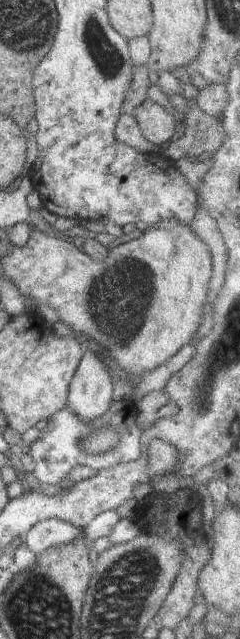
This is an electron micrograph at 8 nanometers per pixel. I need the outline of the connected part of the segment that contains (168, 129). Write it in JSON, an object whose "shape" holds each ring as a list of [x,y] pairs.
{"shape":[[[151,99],[145,100],[133,111],[133,117],[139,125],[143,137],[155,146],[166,145],[175,135],[176,121],[163,107]]]}

